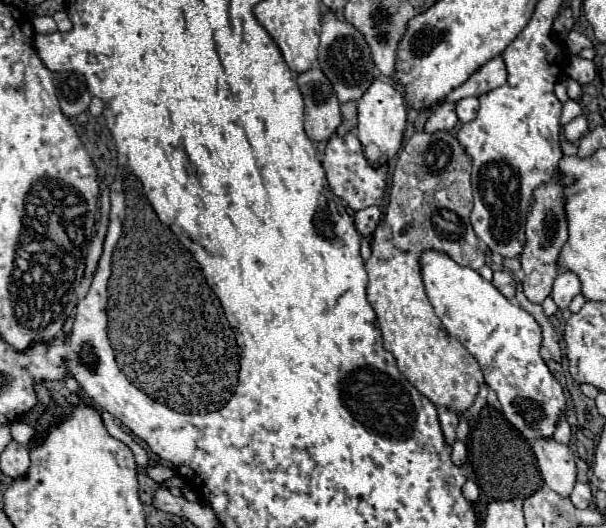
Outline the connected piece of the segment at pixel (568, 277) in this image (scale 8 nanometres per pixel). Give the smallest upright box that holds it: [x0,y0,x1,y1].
[552,270,580,310]

